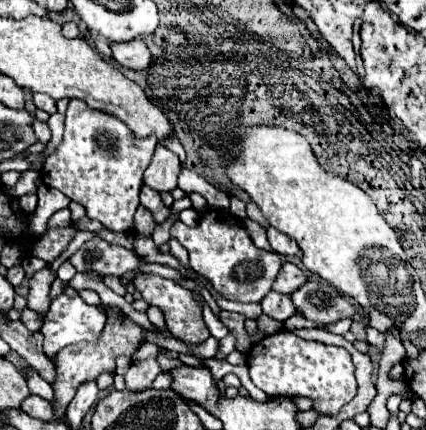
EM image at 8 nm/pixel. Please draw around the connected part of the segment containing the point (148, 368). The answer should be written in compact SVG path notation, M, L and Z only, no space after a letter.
M149 357L149 359L143 359L143 361L135 361L135 363L131 363L131 367L125 373L127 389L131 389L131 391L149 389L151 383L155 381L155 377L159 373L161 373L161 367L159 367L157 357Z

